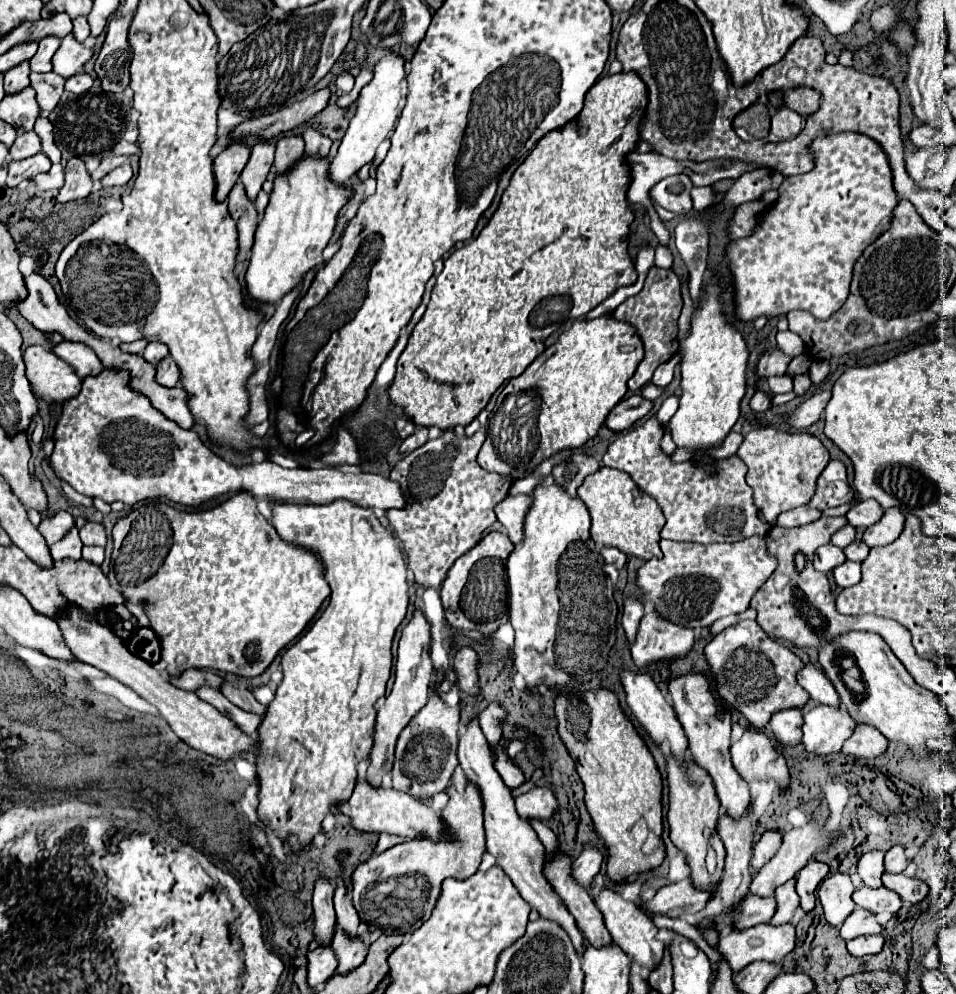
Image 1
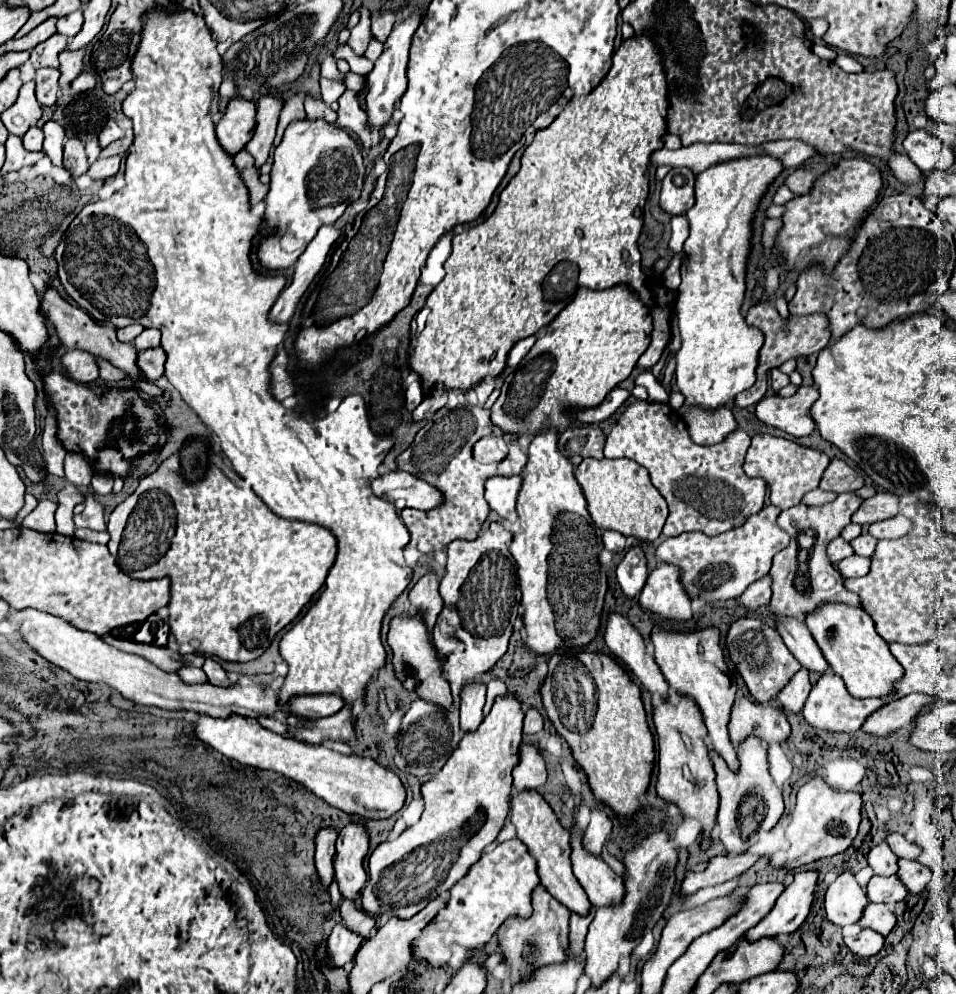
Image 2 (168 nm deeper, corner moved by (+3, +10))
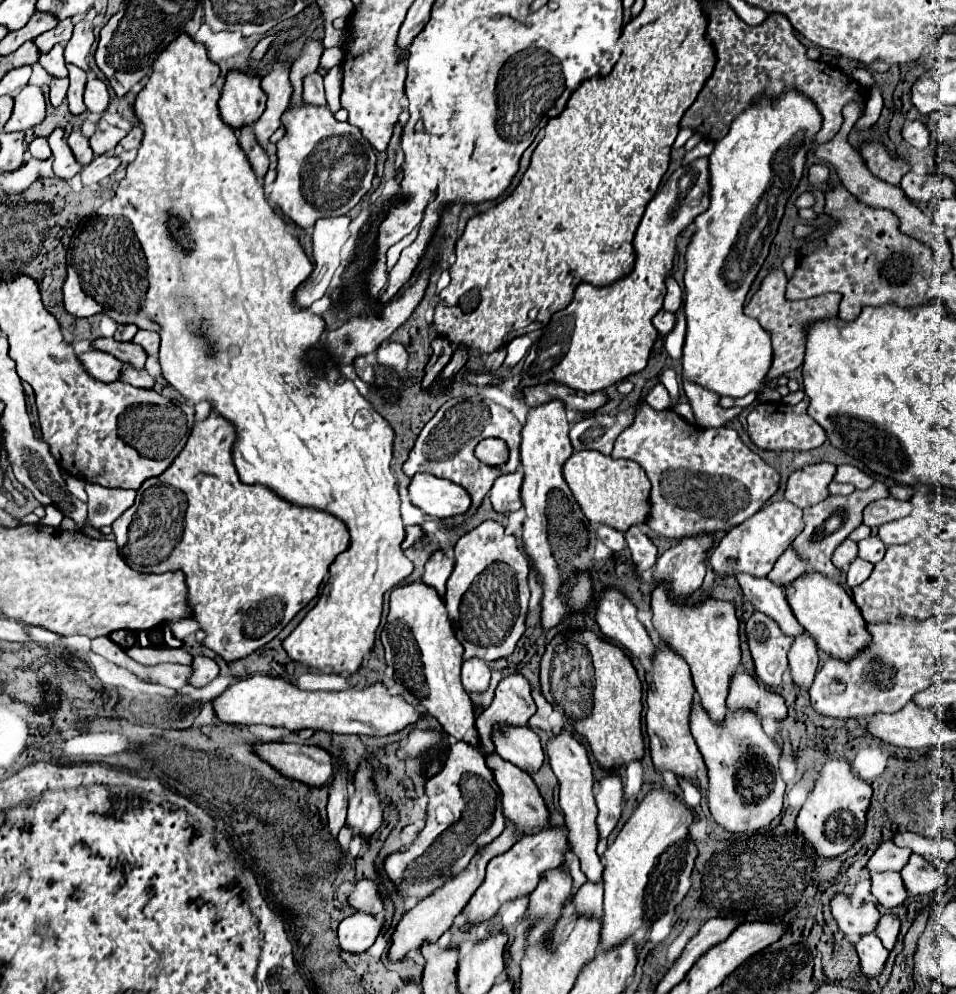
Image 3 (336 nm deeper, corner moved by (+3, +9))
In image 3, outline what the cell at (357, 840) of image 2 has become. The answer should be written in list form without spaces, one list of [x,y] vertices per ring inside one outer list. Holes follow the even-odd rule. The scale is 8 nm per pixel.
[[[362,761],[354,777],[356,791],[350,797],[348,819],[346,819],[346,827],[356,837],[362,839],[370,839],[382,825],[382,809],[370,777],[372,777],[372,767],[368,761]]]

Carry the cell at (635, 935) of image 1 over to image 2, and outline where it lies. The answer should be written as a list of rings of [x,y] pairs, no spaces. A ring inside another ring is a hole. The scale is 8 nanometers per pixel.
[[[576,822],[572,824],[570,830],[570,848],[574,876],[580,880],[590,902],[598,908],[622,902],[624,898],[622,878],[600,856],[590,856],[588,850],[582,848],[582,836],[578,832]]]

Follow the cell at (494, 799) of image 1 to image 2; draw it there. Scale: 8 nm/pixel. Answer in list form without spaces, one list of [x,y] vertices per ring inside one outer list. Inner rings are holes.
[[[470,682],[460,692],[460,728],[462,732],[476,730],[482,722],[482,706],[486,700],[486,684]]]

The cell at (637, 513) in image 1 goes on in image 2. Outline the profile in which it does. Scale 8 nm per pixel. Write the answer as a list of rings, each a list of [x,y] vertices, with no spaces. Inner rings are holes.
[[[586,458],[574,470],[574,476],[584,492],[588,512],[596,526],[622,532],[624,536],[634,536],[640,542],[652,542],[660,536],[668,516],[668,506],[662,494],[652,486],[646,468],[642,468],[634,460]]]

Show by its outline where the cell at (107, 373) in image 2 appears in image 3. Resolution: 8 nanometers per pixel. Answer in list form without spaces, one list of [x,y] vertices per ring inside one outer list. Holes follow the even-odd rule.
[[[124,367],[124,371],[120,371],[120,381],[142,389],[148,389],[154,385],[154,379],[146,371],[136,371],[134,367]]]

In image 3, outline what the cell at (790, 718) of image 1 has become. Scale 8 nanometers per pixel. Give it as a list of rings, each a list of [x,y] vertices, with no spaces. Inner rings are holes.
[[[808,633],[794,639],[792,649],[788,653],[788,661],[790,661],[790,675],[794,685],[798,689],[808,691],[808,687],[814,683],[814,675],[818,667],[818,649]]]

